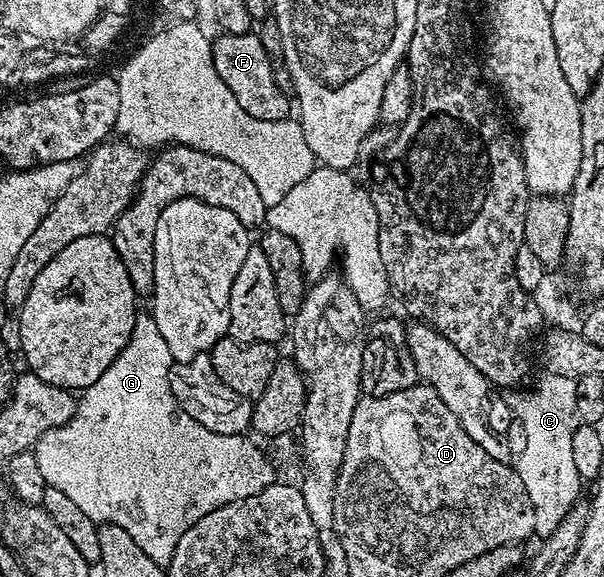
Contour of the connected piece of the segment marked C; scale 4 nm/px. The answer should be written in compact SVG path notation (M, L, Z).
M548 373L533 389L516 391L510 404L518 429L524 432L524 446L514 457L516 474L530 495L534 507L535 536L543 539L554 535L571 509L577 508L582 480L574 467L573 438L578 424L576 415L577 378Z

